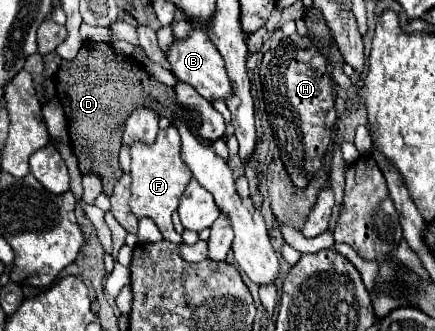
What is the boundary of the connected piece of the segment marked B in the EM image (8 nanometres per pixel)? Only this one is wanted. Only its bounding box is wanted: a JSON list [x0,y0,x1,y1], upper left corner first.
[168,28,232,102]

